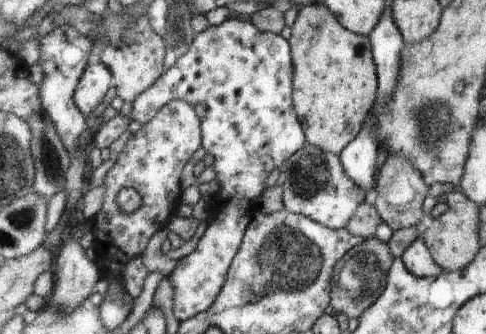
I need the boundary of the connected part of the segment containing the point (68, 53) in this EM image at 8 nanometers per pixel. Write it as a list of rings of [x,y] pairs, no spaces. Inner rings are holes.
[[[67,23],[59,25],[40,40],[40,45],[39,64],[45,72],[41,92],[43,111],[49,113],[54,124],[57,124],[59,135],[68,152],[73,156],[79,156],[81,150],[83,150],[81,140],[89,132],[89,122],[87,122],[86,115],[77,107],[76,93],[93,58],[95,41],[91,40],[90,35],[84,36],[77,28]]]

